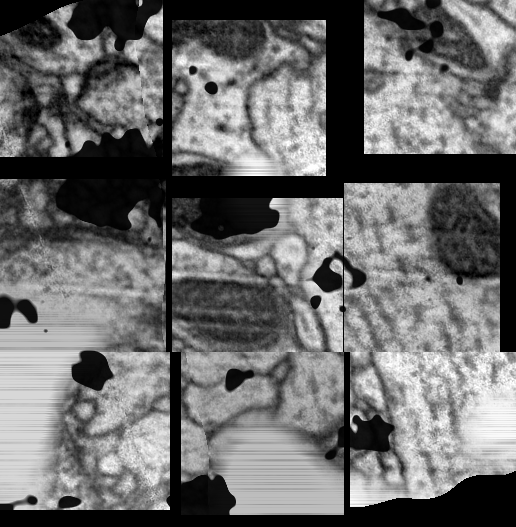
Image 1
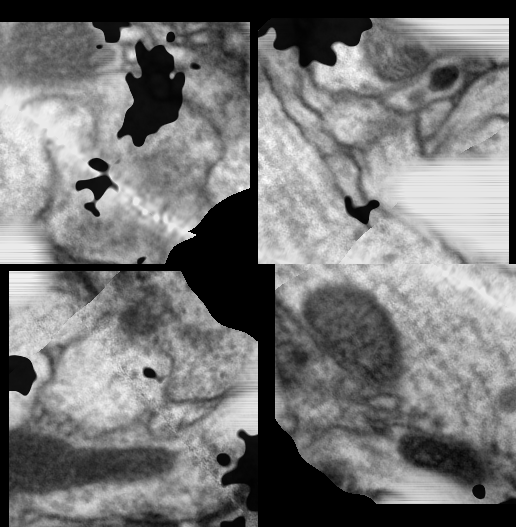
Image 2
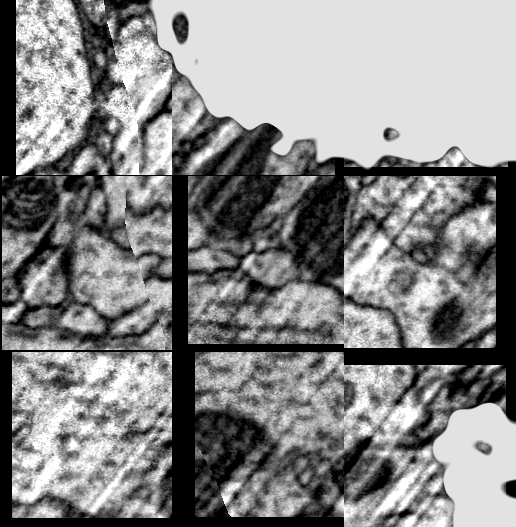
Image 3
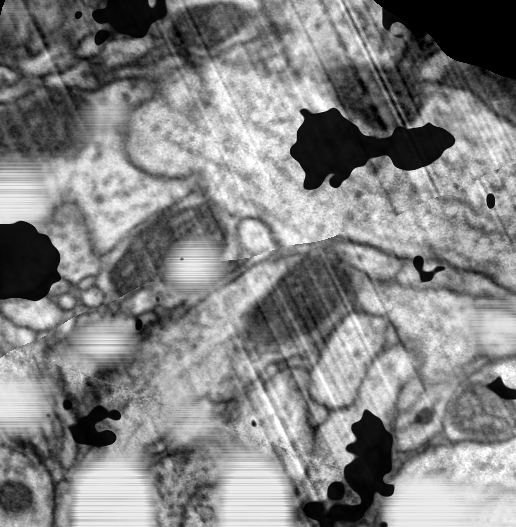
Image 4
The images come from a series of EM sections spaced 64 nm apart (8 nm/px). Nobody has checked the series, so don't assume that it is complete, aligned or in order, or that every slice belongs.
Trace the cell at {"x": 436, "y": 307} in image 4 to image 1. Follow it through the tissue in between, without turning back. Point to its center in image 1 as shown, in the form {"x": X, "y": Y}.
{"x": 318, "y": 394}

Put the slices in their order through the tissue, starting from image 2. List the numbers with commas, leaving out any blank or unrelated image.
2, 3, 1, 4

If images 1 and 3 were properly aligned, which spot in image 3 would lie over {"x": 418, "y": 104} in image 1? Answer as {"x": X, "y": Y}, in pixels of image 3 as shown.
{"x": 333, "y": 407}

